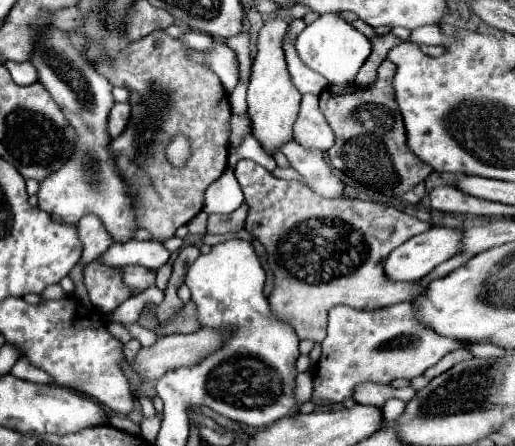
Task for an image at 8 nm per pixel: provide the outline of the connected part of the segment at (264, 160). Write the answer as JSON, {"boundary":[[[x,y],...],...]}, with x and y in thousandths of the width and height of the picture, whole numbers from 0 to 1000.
{"boundary":[[[489,300],[480,303],[460,332],[449,330],[443,352],[443,372],[450,377],[462,361],[476,354],[491,359],[524,386],[538,374],[532,354],[513,341],[513,334]]]}

